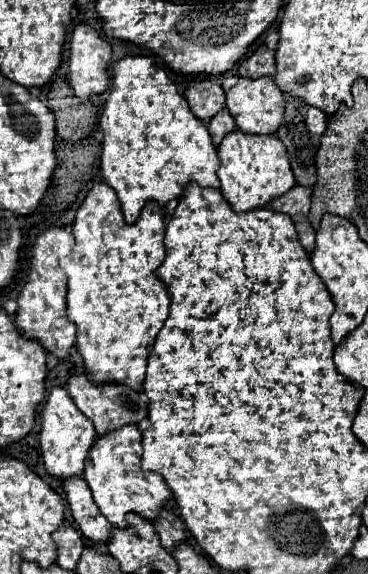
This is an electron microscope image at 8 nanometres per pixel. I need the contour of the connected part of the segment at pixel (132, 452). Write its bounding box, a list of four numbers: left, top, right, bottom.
[83,425,171,527]

